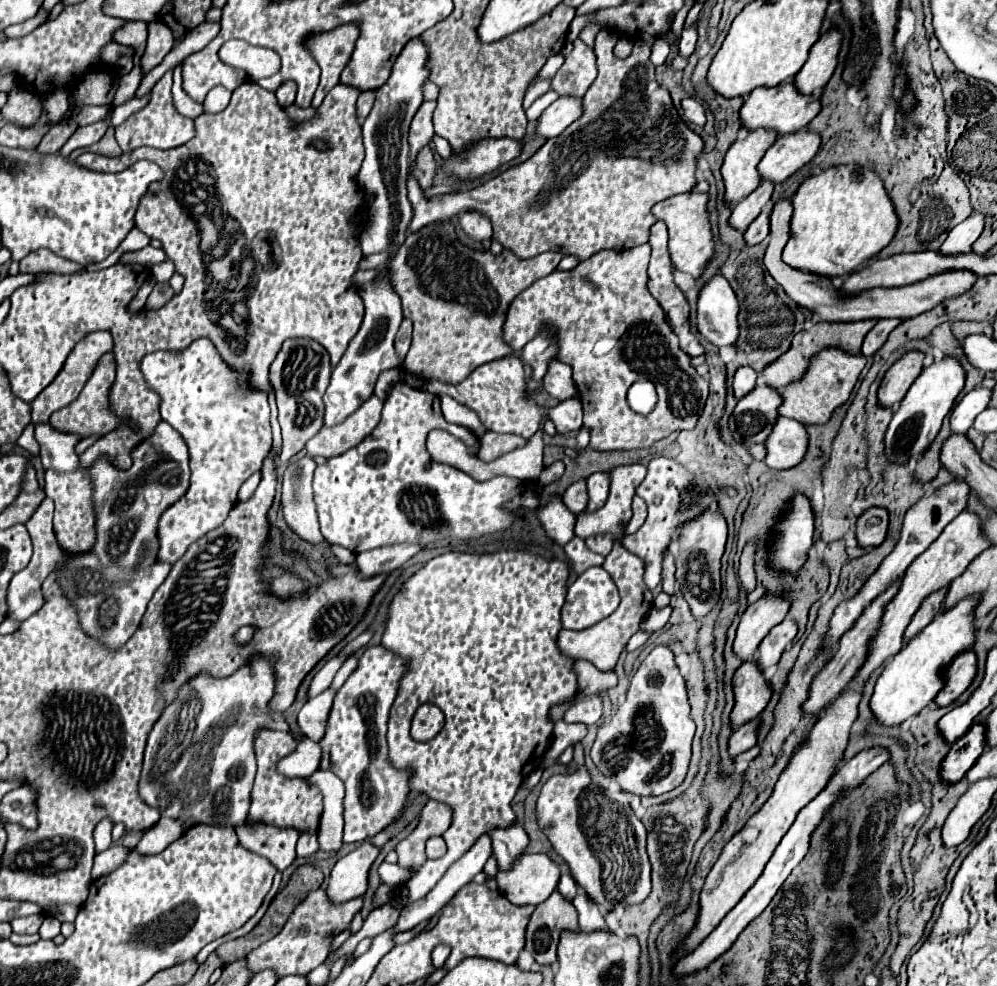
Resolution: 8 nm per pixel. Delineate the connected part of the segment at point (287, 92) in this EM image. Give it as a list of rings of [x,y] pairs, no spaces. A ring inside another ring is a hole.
[[[295,82],[283,84],[275,94],[277,94],[279,106],[281,106],[281,108],[287,108],[287,106],[293,104],[293,100],[295,100]]]

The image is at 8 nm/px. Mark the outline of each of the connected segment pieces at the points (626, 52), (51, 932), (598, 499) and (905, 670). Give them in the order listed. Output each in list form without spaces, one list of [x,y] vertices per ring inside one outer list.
[[[625,37],[619,38],[616,46],[614,47],[615,56],[620,59],[627,58],[631,54],[633,45],[633,41],[627,40]]]
[[[45,918],[39,928],[39,936],[53,940],[59,934],[59,926],[61,926],[61,922],[57,918]]]
[[[595,472],[591,476],[587,476],[587,506],[583,512],[595,512],[599,510],[605,500],[607,500],[607,492],[609,492],[609,476],[607,472]]]
[[[965,598],[951,610],[939,614],[919,636],[915,636],[901,652],[897,652],[889,666],[881,672],[875,692],[869,700],[869,708],[881,726],[897,726],[905,722],[909,716],[923,710],[929,702],[933,702],[935,692],[943,688],[943,680],[939,680],[939,668],[951,662],[955,652],[963,652],[963,648],[973,648],[975,642],[975,622],[973,608],[977,598]]]

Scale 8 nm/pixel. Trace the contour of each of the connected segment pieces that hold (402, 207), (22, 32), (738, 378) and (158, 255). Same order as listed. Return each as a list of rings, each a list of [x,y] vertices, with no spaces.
[[[413,38],[397,62],[391,68],[391,76],[377,90],[377,100],[373,104],[371,114],[363,124],[363,144],[365,144],[365,160],[359,170],[359,186],[363,192],[373,194],[371,216],[367,228],[363,228],[359,242],[363,244],[363,256],[389,252],[389,258],[405,244],[407,228],[413,218],[411,204],[407,200],[407,168],[409,168],[409,144],[407,132],[411,118],[415,116],[419,104],[423,102],[421,84],[427,80],[427,50],[419,38]]]
[[[37,12],[37,16],[33,16],[31,20],[27,20],[27,22],[23,22],[23,24],[7,26],[7,28],[3,30],[3,34],[5,34],[7,38],[21,38],[21,36],[27,36],[31,30],[35,30],[37,26],[41,26],[41,24],[45,22],[45,18],[47,18],[45,12]]]
[[[747,366],[739,368],[733,376],[733,394],[735,394],[735,398],[737,400],[743,398],[747,392],[751,392],[755,388],[755,384],[757,384],[757,372],[753,368],[747,368]]]
[[[151,245],[143,248],[143,250],[135,252],[125,252],[119,262],[127,262],[127,264],[141,264],[145,266],[153,266],[167,260],[167,256],[162,248],[154,248]]]

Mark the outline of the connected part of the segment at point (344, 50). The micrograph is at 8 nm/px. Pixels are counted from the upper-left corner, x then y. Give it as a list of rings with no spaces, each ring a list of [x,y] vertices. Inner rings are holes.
[[[347,22],[329,32],[313,32],[307,36],[307,48],[321,68],[321,82],[313,98],[313,108],[319,108],[327,92],[339,84],[341,72],[351,60],[355,42],[359,38],[359,24]]]

